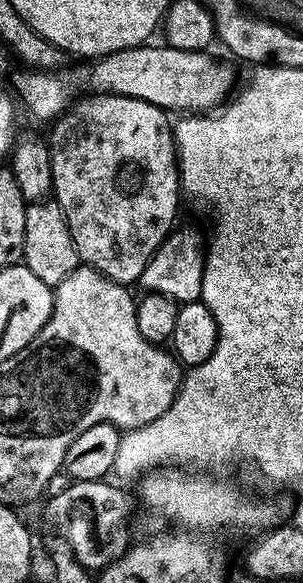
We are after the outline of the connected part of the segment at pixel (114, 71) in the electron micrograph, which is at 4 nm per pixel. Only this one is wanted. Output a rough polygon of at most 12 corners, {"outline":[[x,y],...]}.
{"outline":[[166,44],[27,72],[19,94],[47,123],[84,92],[164,112],[210,112],[235,70]]}

